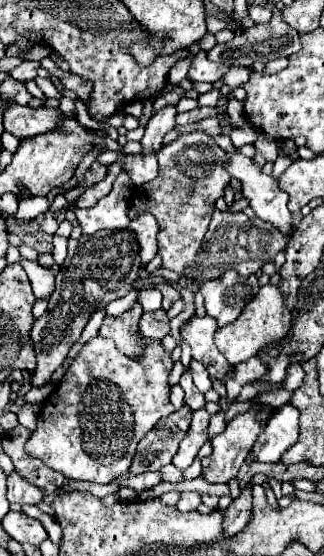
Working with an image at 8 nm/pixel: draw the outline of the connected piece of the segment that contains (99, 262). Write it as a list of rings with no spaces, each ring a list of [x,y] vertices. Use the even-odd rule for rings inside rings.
[[[126,228],[126,230],[98,230],[98,234],[88,234],[88,236],[82,234],[80,240],[68,242],[68,256],[66,256],[60,272],[56,274],[56,290],[52,292],[52,296],[48,300],[48,310],[34,322],[34,326],[30,330],[30,338],[34,342],[34,352],[36,352],[36,358],[38,358],[36,372],[30,378],[32,386],[46,384],[50,380],[52,372],[62,366],[68,350],[78,342],[88,318],[98,308],[106,308],[112,300],[122,298],[132,290],[132,284],[138,278],[140,264],[142,264],[142,260],[140,260],[138,238],[130,228]]]

